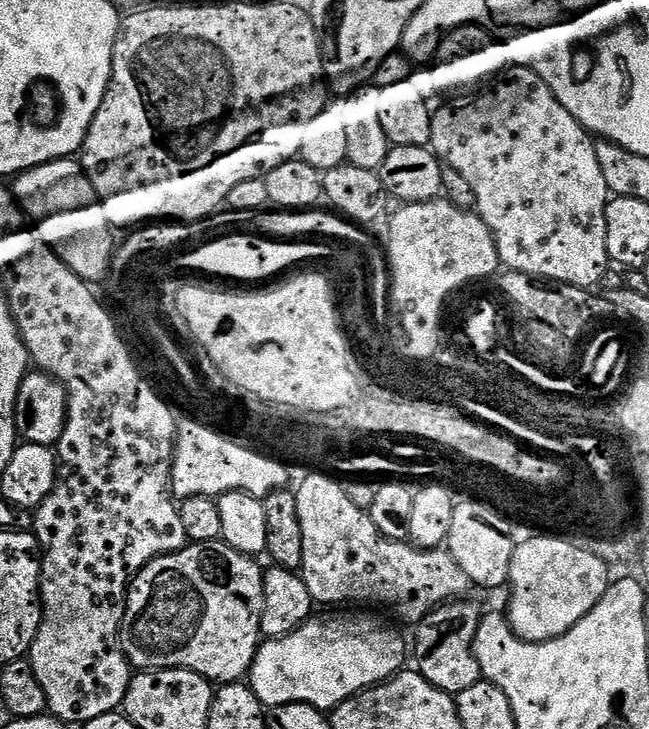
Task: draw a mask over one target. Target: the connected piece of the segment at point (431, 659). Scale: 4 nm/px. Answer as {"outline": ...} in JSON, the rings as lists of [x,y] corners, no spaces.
{"outline":[[[457,598],[419,621],[416,632],[416,664],[421,676],[438,690],[455,694],[481,683],[480,667],[472,653],[474,634],[478,634],[481,609],[476,609],[468,598]]]}

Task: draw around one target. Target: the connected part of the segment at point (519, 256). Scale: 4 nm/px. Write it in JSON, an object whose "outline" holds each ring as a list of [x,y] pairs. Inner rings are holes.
{"outline":[[[509,67],[492,85],[494,86],[489,90],[488,96],[468,94],[464,96],[465,100],[453,99],[453,104],[444,104],[440,109],[432,112],[432,125],[428,139],[432,153],[438,157],[445,168],[458,170],[458,174],[462,174],[462,178],[466,178],[470,190],[474,190],[475,211],[478,213],[480,221],[488,227],[490,234],[496,239],[496,249],[500,255],[501,265],[507,271],[536,276],[539,280],[553,280],[579,288],[595,289],[599,285],[600,279],[610,270],[610,261],[606,250],[606,206],[610,199],[610,193],[606,186],[606,178],[602,175],[602,166],[598,162],[596,140],[576,121],[574,114],[570,114],[570,110],[566,110],[566,106],[562,106],[562,102],[558,102],[554,98],[550,86],[546,86],[546,82],[542,82],[542,78],[538,78],[538,74],[534,74],[534,70]]]}

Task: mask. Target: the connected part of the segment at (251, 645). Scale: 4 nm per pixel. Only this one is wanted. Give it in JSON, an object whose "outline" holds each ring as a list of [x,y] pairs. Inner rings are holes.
{"outline":[[[223,540],[202,542],[201,544],[189,543],[181,552],[171,552],[152,560],[139,572],[131,584],[128,585],[128,601],[124,604],[124,622],[126,625],[126,640],[132,645],[127,645],[126,655],[136,670],[155,670],[157,668],[181,668],[190,670],[199,676],[205,676],[210,682],[221,684],[235,684],[243,681],[249,675],[252,663],[255,660],[257,648],[262,643],[260,619],[262,618],[262,602],[264,601],[264,574],[265,569],[260,568],[259,559],[242,554],[234,550]]]}

